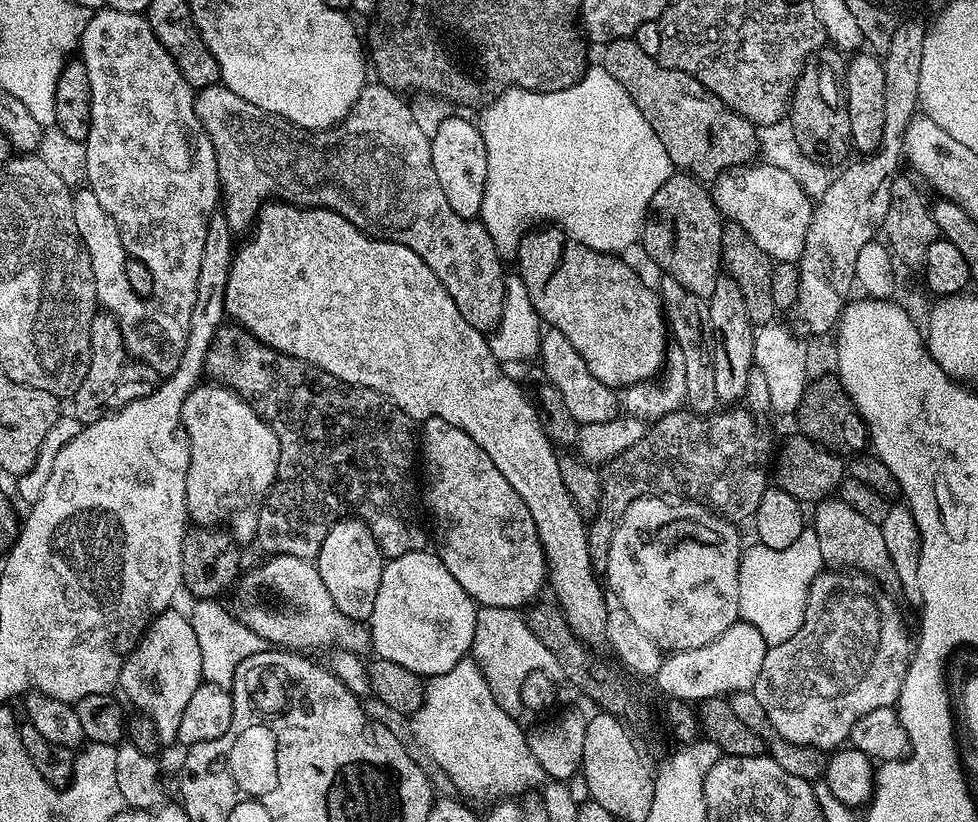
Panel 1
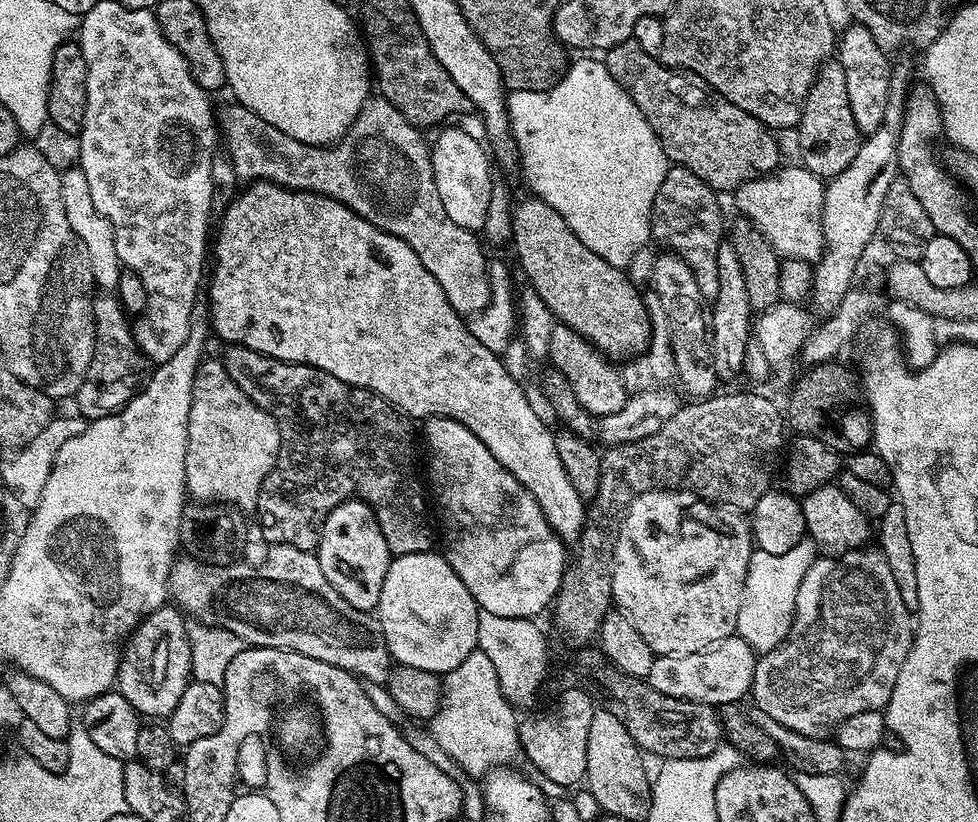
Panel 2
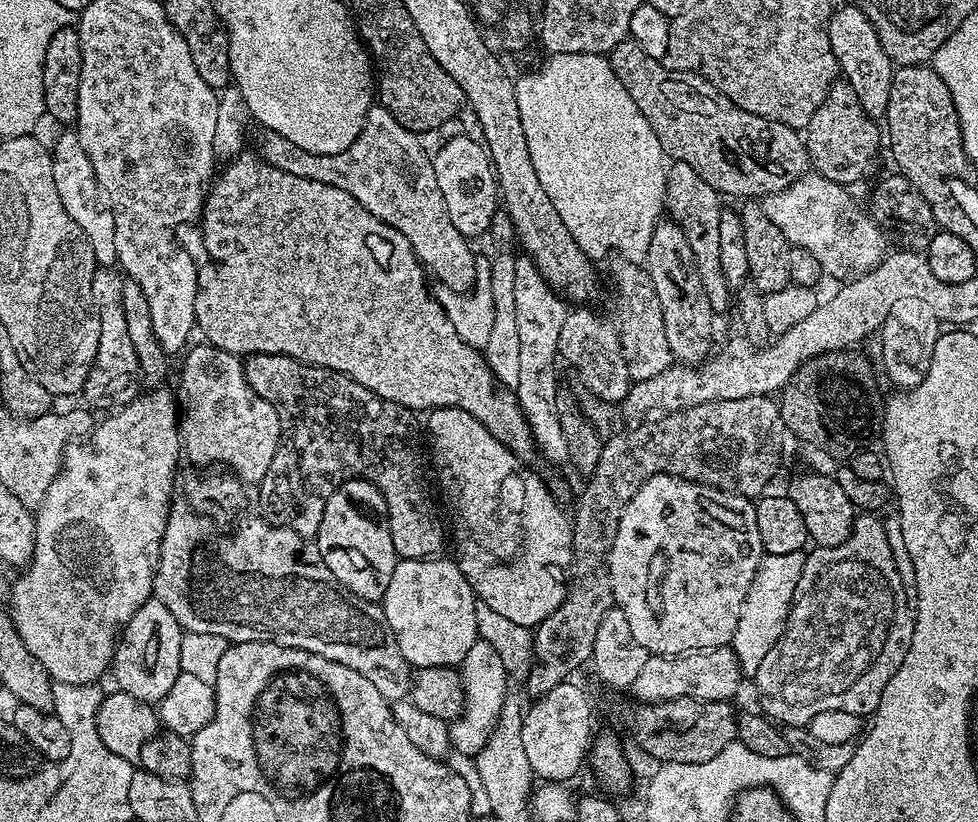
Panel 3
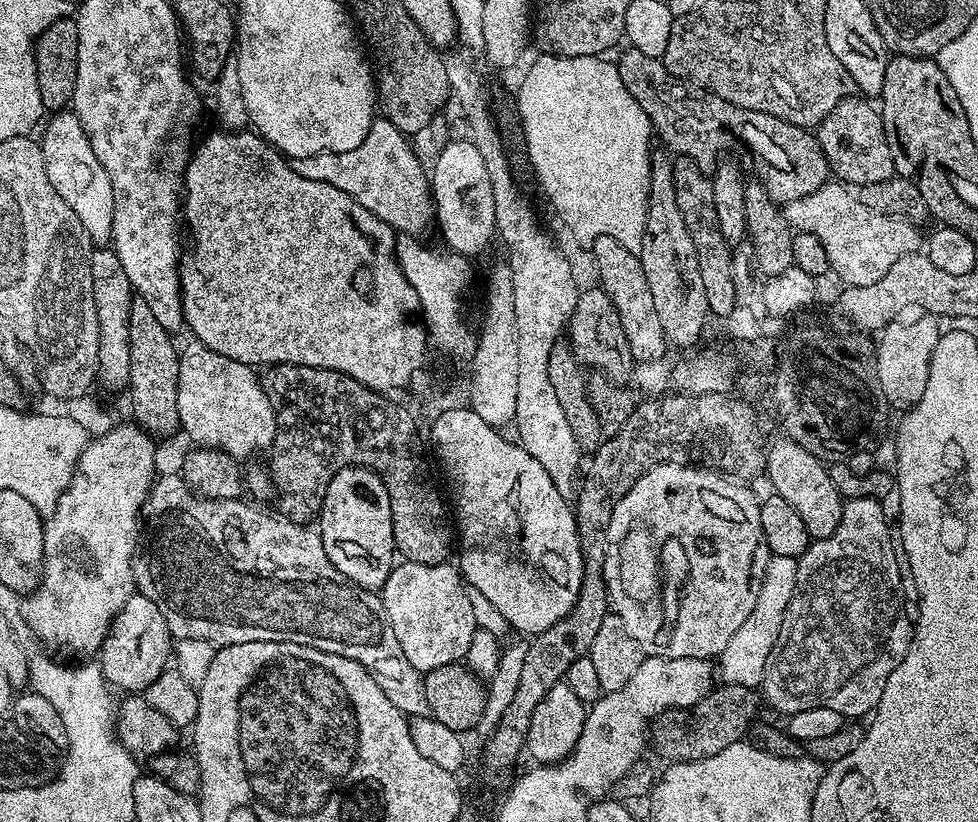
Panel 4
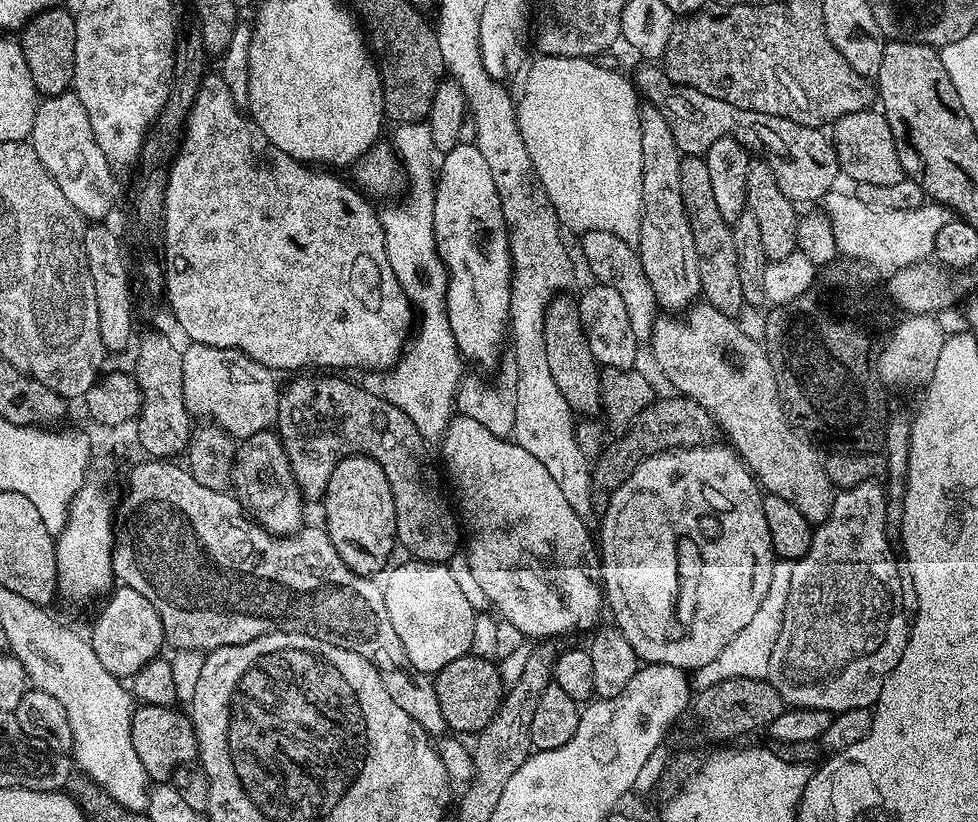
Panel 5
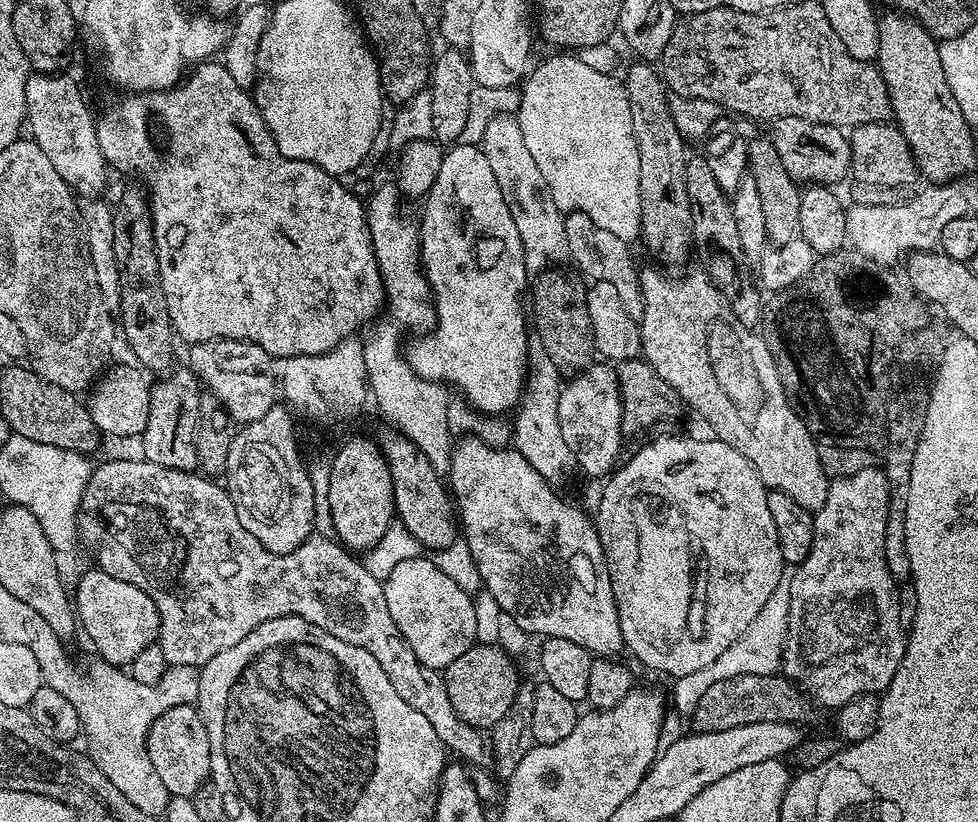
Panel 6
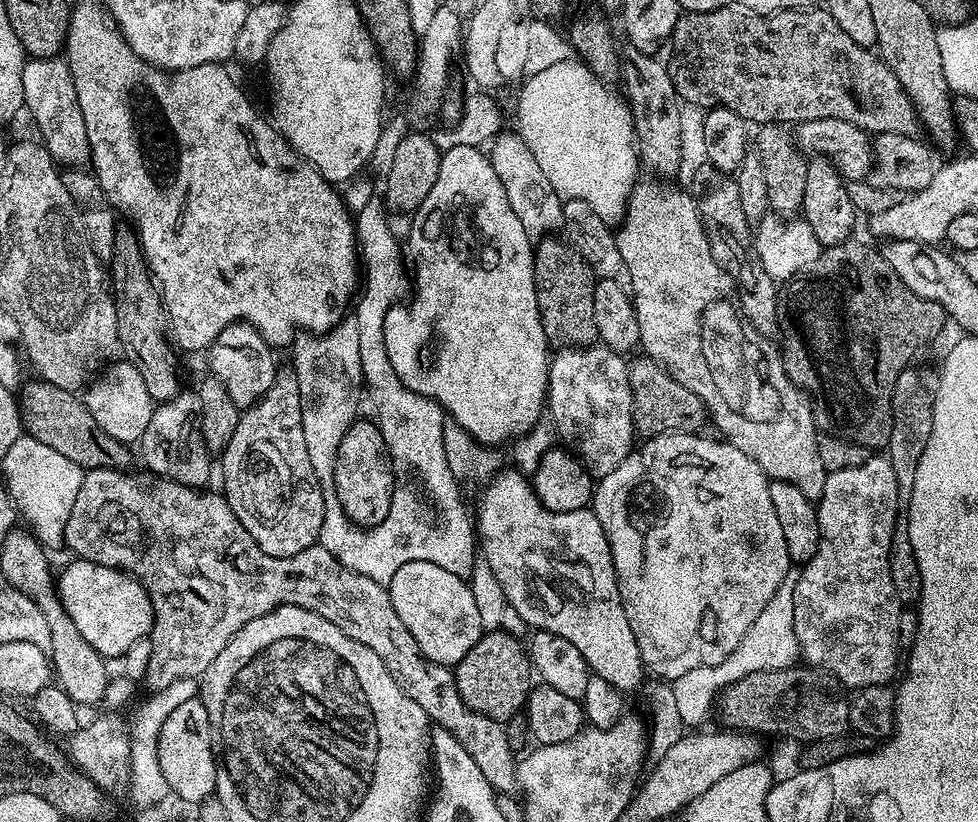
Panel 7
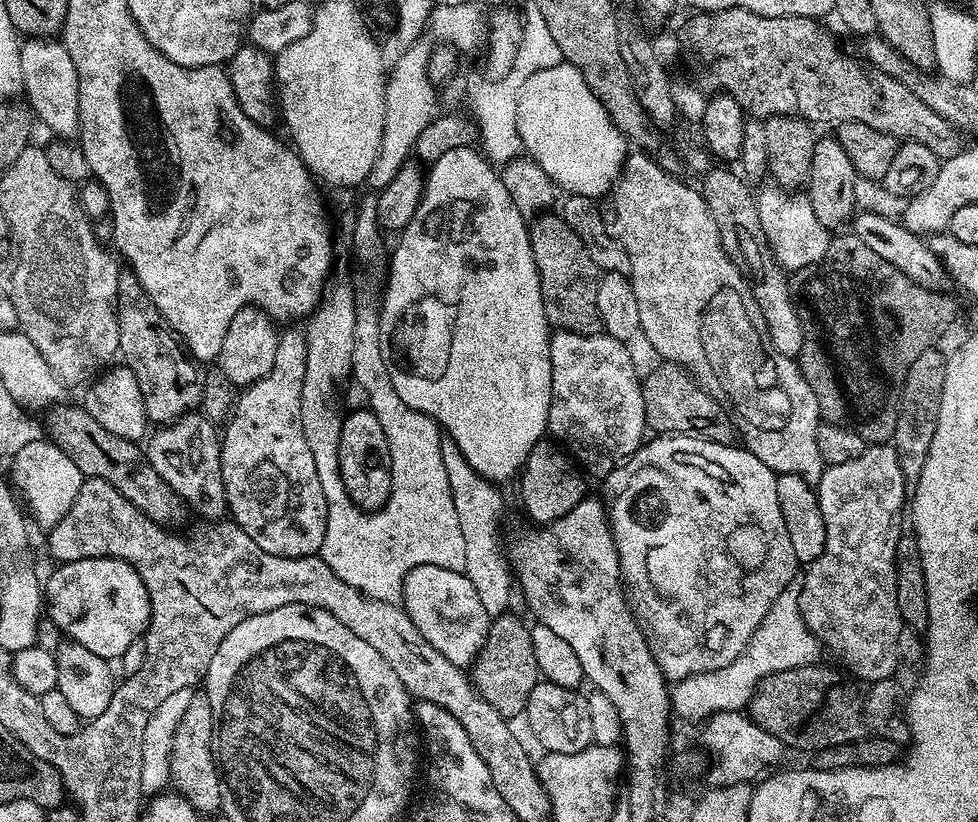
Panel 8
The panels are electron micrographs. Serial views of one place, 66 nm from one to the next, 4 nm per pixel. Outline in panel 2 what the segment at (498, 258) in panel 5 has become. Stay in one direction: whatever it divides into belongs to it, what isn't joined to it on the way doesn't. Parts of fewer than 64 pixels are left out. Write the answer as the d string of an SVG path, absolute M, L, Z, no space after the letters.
M448 128L437 134L436 144L434 140L430 148L434 182L438 186L438 198L442 198L442 206L446 206L446 214L450 214L456 225L475 233L484 227L494 187L493 165L485 145L481 141L480 144L466 129Z

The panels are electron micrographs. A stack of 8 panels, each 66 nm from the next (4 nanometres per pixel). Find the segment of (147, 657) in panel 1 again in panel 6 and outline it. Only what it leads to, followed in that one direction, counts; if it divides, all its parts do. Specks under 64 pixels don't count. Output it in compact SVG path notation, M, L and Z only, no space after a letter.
M91 570L76 584L76 592L74 590L74 607L75 614L82 632L92 639L92 644L97 648L99 659L105 660L107 664L113 666L131 665L134 658L138 658L138 654L142 650L146 650L146 646L157 643L160 634L160 615L154 606L154 602L142 590L138 590L138 586L134 586L130 582L122 582L122 578L111 576L99 570Z

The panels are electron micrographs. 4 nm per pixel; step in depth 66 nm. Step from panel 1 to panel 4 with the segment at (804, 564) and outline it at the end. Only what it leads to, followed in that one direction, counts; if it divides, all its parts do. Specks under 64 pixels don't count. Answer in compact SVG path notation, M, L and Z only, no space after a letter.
M772 556L764 564L764 576L758 582L754 610L750 610L750 618L738 626L738 634L730 638L726 650L722 650L718 658L718 676L723 683L755 689L763 685L766 662L770 650L774 650L774 642L778 642L778 634L782 634L782 618L790 606L797 578L798 560L795 556Z

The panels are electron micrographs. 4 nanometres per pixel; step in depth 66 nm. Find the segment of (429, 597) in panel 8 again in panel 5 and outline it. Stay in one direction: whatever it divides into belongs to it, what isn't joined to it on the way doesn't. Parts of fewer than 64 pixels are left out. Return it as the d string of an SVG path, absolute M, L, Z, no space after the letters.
M418 559L408 563L412 564L393 567L387 573L388 581L383 581L386 614L390 614L390 622L412 667L420 674L435 674L442 666L450 666L454 658L471 653L478 613L470 606L466 594L462 594L462 586L454 582L447 564L425 564Z

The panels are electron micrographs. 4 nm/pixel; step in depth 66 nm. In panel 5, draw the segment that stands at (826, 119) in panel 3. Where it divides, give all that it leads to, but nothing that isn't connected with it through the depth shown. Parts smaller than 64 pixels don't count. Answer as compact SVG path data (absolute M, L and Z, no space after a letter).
M867 108L854 114L846 114L831 125L832 144L836 147L840 171L856 184L894 186L894 182L905 179L898 150L894 146L894 134L886 122L883 111Z

